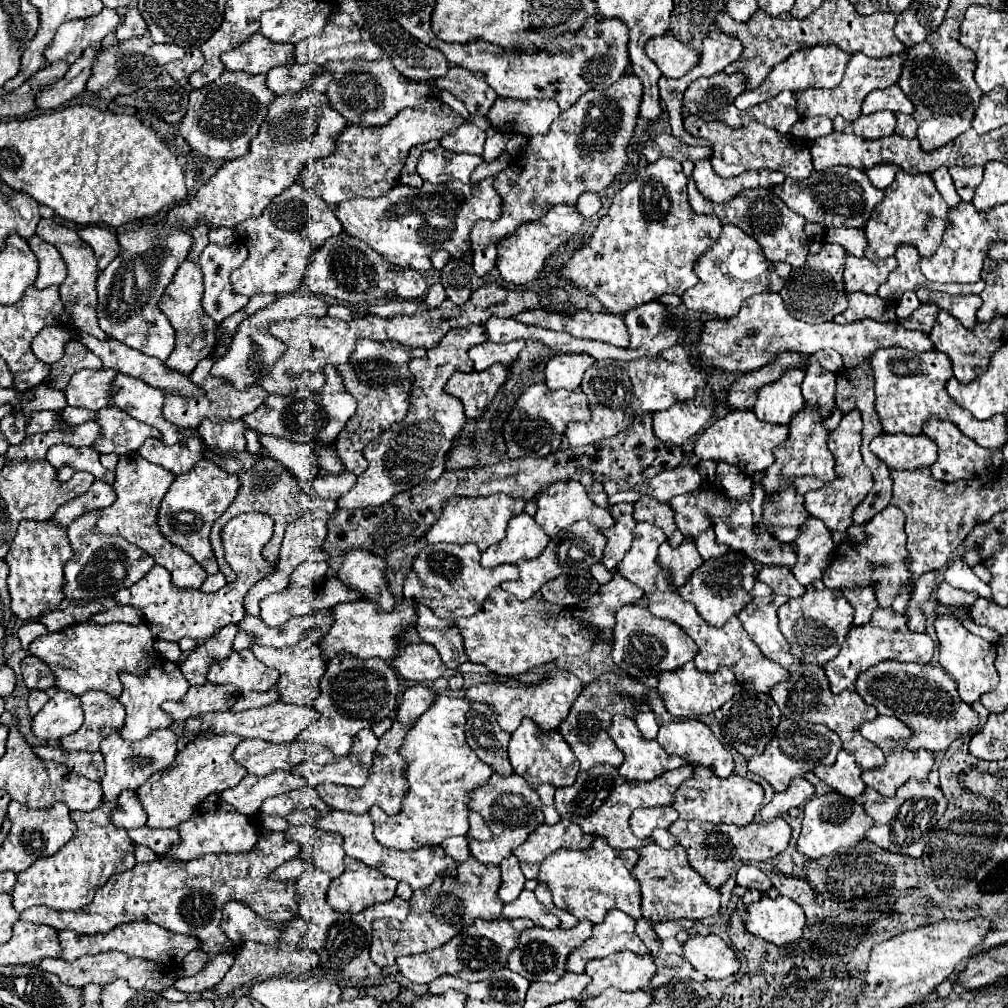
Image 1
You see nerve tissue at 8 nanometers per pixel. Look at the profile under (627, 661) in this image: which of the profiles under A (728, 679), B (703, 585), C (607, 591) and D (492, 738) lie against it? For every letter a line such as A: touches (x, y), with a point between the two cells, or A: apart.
A: touches (675, 669)
B: apart
C: touches (615, 619)
D: apart

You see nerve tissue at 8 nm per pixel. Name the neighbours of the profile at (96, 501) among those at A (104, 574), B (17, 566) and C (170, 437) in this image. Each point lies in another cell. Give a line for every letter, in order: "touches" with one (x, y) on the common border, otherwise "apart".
A: touches (81, 515)
B: touches (58, 523)
C: apart

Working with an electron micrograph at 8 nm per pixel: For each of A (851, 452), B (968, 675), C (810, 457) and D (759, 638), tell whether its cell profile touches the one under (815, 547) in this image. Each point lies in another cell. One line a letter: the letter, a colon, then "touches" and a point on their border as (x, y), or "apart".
A: touches (821, 521)
B: apart
C: touches (804, 522)
D: apart

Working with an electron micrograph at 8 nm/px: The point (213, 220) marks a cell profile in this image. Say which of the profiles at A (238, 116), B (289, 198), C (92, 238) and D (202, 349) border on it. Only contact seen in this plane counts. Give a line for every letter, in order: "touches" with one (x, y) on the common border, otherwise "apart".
A: touches (255, 136)
B: touches (268, 203)
C: touches (118, 253)
D: touches (164, 313)

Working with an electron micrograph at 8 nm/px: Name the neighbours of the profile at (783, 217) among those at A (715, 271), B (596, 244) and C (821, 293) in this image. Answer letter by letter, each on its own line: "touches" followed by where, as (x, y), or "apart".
A: touches (759, 245)
B: touches (695, 211)
C: touches (804, 263)

